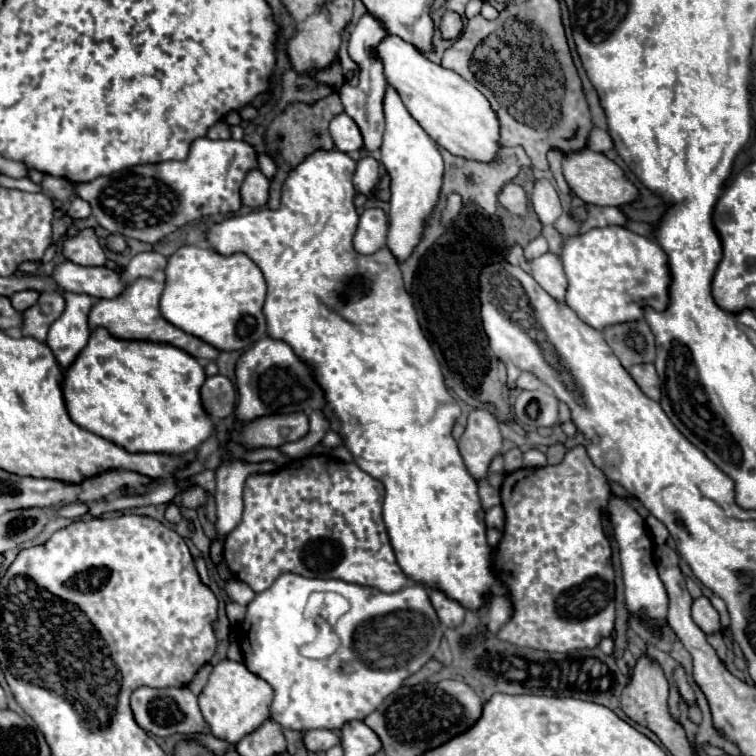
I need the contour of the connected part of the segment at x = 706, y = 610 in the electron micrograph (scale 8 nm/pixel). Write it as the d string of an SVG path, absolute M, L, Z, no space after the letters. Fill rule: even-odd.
M699 597L699 599L693 601L691 615L693 615L693 621L699 625L699 629L701 629L705 635L721 633L719 613L713 609L713 605L709 603L707 597Z

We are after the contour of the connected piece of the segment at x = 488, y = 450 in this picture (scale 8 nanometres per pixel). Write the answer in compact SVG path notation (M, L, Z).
M473 409L467 417L465 433L461 435L459 451L467 465L467 471L475 477L487 477L487 467L491 459L501 451L501 431L499 421L489 409Z

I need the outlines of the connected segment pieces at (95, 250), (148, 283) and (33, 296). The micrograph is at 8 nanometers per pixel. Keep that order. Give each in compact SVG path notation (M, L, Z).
M85 229L77 233L75 237L67 237L63 243L63 255L77 263L77 265L105 265L107 257L91 229Z
M137 279L135 283L127 285L125 291L117 299L99 299L97 305L89 313L89 325L105 327L113 337L125 339L125 341L153 341L153 343L167 343L177 349L183 349L195 359L209 359L215 361L219 357L219 349L213 345L201 341L199 337L193 337L181 329L173 329L169 321L165 321L159 313L159 297L163 293L163 283L157 283L153 279Z
M21 291L11 297L11 305L13 305L13 309L19 309L19 313L21 313L27 307L31 307L37 301L37 297L39 297L39 293L35 293L35 291Z

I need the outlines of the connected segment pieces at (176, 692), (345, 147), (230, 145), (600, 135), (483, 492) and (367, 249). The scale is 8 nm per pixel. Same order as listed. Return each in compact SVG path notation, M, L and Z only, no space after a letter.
M139 687L131 695L131 711L141 729L145 729L151 735L157 737L169 737L175 733L193 735L193 733L207 733L207 725L203 721L203 715L197 705L197 697L187 689L151 689L151 687Z
M345 113L337 115L331 121L329 131L331 131L331 137L335 141L335 147L339 151L343 151L343 153L349 153L349 151L355 151L355 149L361 149L363 147L363 137L359 133L359 127Z
M207 137L195 139L191 145L191 153L185 161L165 161L165 163L155 163L155 165L137 165L125 171L119 171L109 177L99 177L89 183L79 183L75 185L75 191L81 199L85 199L91 209L95 219L101 223L111 233L121 233L131 239L139 239L143 243L157 243L169 233L177 231L179 227L187 225L189 221L195 221L205 215L215 215L215 213L237 213L241 209L241 193L239 185L243 183L243 177L251 169L259 169L257 163L257 149L247 143L247 141L211 141Z
M593 127L591 135L589 135L589 143L587 143L587 147L589 147L591 151L601 151L601 153L605 153L605 151L611 151L611 149L613 149L611 135L609 135L607 131L603 131L603 129L597 129L597 127Z
M487 479L477 481L477 485L479 485L479 497L481 497L481 503L483 503L483 509L485 509L485 511L487 511L489 507L493 507L493 505L499 505L499 503L501 503L499 489L491 487Z
M365 209L363 215L359 217L357 233L353 237L353 245L357 253L371 255L377 253L387 239L387 215L383 209Z

